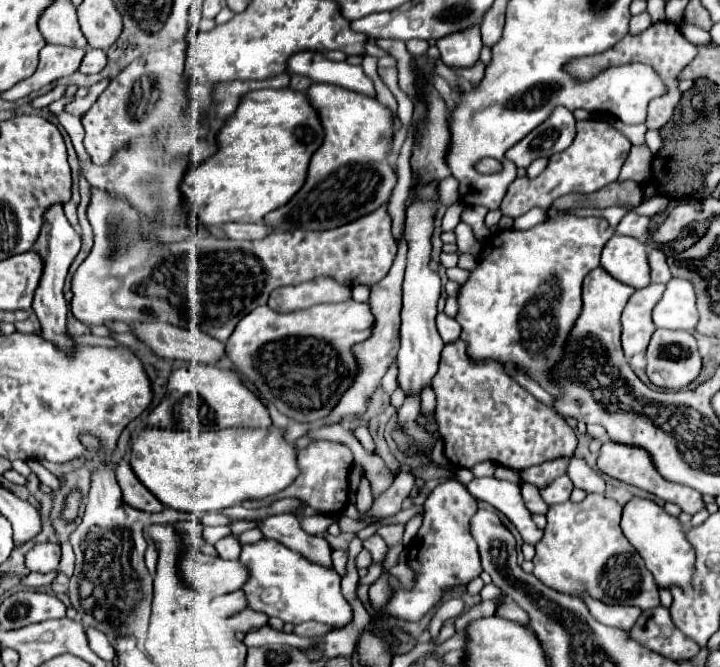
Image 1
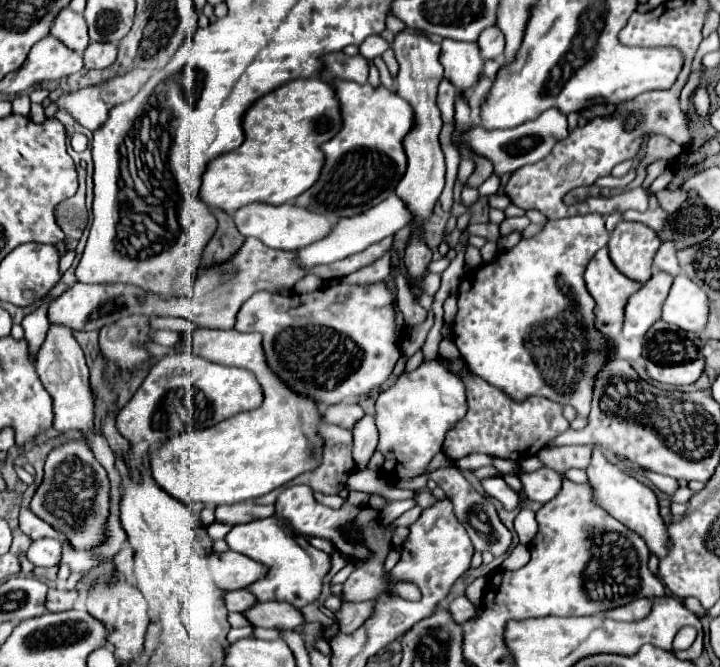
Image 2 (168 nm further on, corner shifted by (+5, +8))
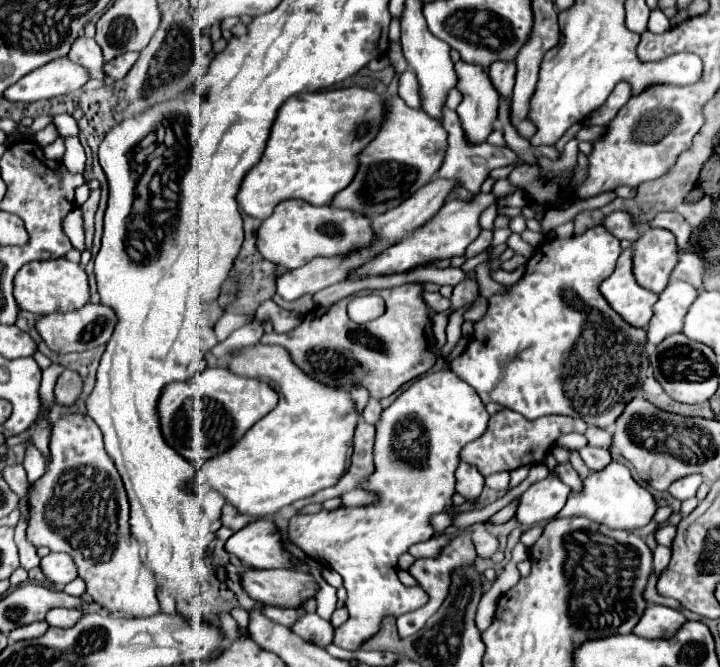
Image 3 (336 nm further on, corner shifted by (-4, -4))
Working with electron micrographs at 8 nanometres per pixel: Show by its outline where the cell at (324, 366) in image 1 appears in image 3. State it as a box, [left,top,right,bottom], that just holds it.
[261,284,437,400]

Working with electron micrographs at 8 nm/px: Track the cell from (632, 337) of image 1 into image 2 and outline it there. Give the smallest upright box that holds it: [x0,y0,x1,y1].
[624,272,672,338]

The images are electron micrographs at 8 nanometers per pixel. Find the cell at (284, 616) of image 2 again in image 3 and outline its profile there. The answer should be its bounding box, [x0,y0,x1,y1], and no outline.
[291,614,333,648]

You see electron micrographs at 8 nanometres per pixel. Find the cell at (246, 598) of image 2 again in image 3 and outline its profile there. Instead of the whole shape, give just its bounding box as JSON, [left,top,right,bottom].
[263,606,297,628]

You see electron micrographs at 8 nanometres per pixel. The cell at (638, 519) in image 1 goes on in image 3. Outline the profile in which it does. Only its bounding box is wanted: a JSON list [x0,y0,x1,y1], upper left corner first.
[557,462,657,530]

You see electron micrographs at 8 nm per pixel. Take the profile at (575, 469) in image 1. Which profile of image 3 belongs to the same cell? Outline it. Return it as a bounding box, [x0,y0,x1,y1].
[579,446,611,470]

